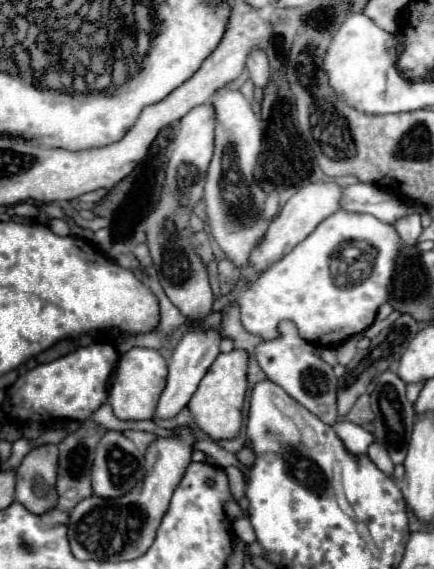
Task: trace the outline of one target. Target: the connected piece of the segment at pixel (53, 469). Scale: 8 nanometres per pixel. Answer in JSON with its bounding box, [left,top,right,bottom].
[16,445,58,515]

